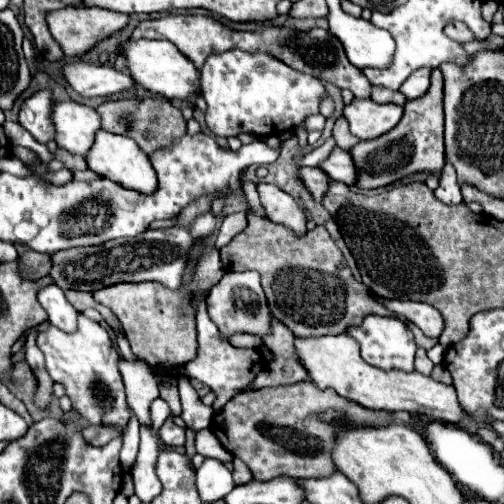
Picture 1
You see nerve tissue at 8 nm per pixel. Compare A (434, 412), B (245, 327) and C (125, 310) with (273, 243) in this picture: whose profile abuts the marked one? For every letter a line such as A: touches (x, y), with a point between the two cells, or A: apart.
A: touches (320, 336)
B: touches (260, 284)
C: touches (221, 261)

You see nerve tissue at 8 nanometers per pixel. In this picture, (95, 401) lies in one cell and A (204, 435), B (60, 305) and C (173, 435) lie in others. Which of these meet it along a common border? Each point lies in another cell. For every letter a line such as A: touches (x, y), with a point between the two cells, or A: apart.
A: apart
B: touches (67, 331)
C: apart

